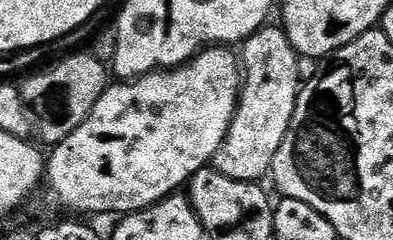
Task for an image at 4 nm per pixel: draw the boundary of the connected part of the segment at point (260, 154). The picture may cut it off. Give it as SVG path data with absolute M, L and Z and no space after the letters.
M265 24L255 30L238 50L238 61L242 71L240 99L236 105L234 120L230 120L226 140L222 140L210 163L212 169L222 172L222 176L230 176L230 180L260 182L267 179L272 172L274 156L278 156L278 148L282 148L282 140L286 140L286 132L290 132L290 120L294 120L294 108L302 85L298 76L298 55L283 29L279 25L272 25Z

